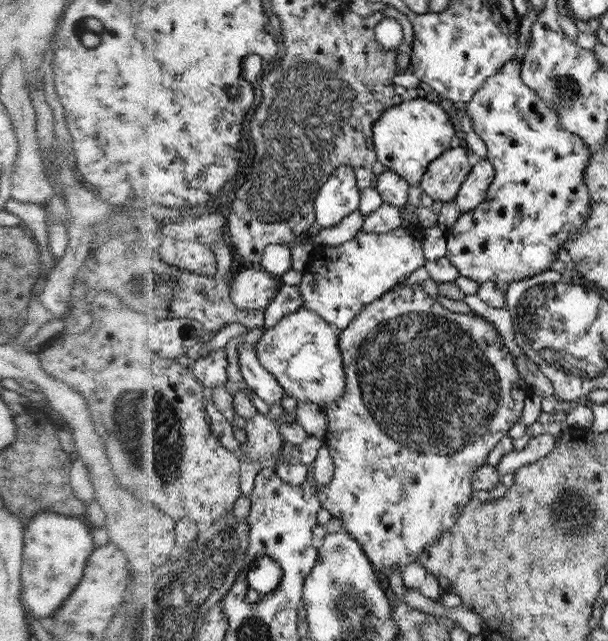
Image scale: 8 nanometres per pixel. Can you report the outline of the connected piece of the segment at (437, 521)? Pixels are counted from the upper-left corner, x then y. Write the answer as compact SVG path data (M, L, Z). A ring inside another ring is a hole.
M405 283L400 284L400 288L392 288L380 300L368 304L350 325L341 334L347 391L344 397L328 404L325 408L330 424L326 446L332 451L336 461L336 476L330 484L321 487L319 495L323 508L326 508L332 516L340 518L348 531L363 545L376 570L390 577L393 568L400 568L417 561L428 544L438 540L439 536L454 526L456 519L463 514L464 507L473 498L474 472L486 465L488 454L494 450L500 438L508 434L508 430L512 428L514 422L517 422L519 416L523 415L524 400L528 398L531 390L528 388L527 381L520 375L519 369L514 366L514 355L508 352L500 332L492 322L476 313L450 312L442 304L432 300L429 295L426 298L422 286L418 283Z

